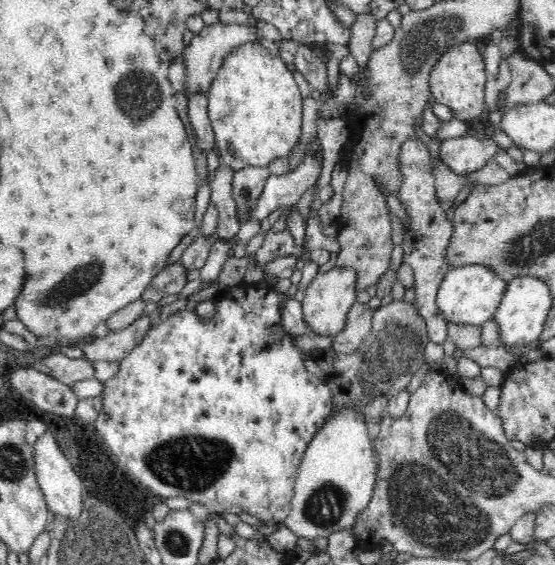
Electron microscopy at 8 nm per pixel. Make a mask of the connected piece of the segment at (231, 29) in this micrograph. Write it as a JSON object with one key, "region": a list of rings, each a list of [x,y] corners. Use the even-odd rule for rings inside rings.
{"region":[[[222,24],[206,25],[199,34],[195,34],[191,44],[184,48],[183,58],[188,77],[186,78],[186,88],[191,96],[197,96],[199,93],[207,94],[211,82],[223,64],[223,60],[237,47],[247,42],[259,42],[259,32],[257,27],[244,26],[241,24]]]}

